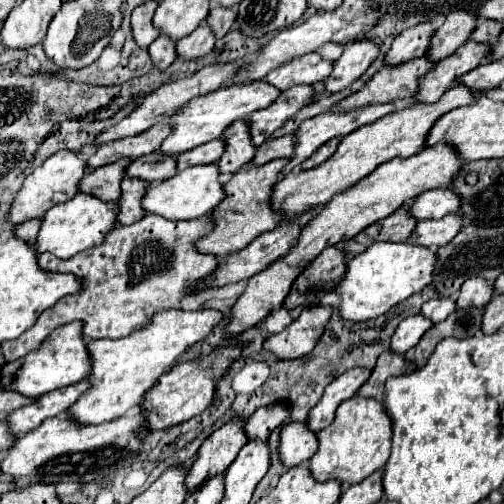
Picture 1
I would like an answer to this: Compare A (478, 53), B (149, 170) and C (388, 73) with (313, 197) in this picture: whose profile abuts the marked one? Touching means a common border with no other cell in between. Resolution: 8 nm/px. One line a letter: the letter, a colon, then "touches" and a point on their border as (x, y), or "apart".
A: touches (438, 99)
B: apart
C: touches (407, 104)

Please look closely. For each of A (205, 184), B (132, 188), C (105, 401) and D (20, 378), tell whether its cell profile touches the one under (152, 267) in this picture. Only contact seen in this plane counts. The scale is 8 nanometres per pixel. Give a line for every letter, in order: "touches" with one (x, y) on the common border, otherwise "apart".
A: touches (177, 220)
B: touches (132, 223)
C: touches (135, 330)
D: touches (54, 330)

